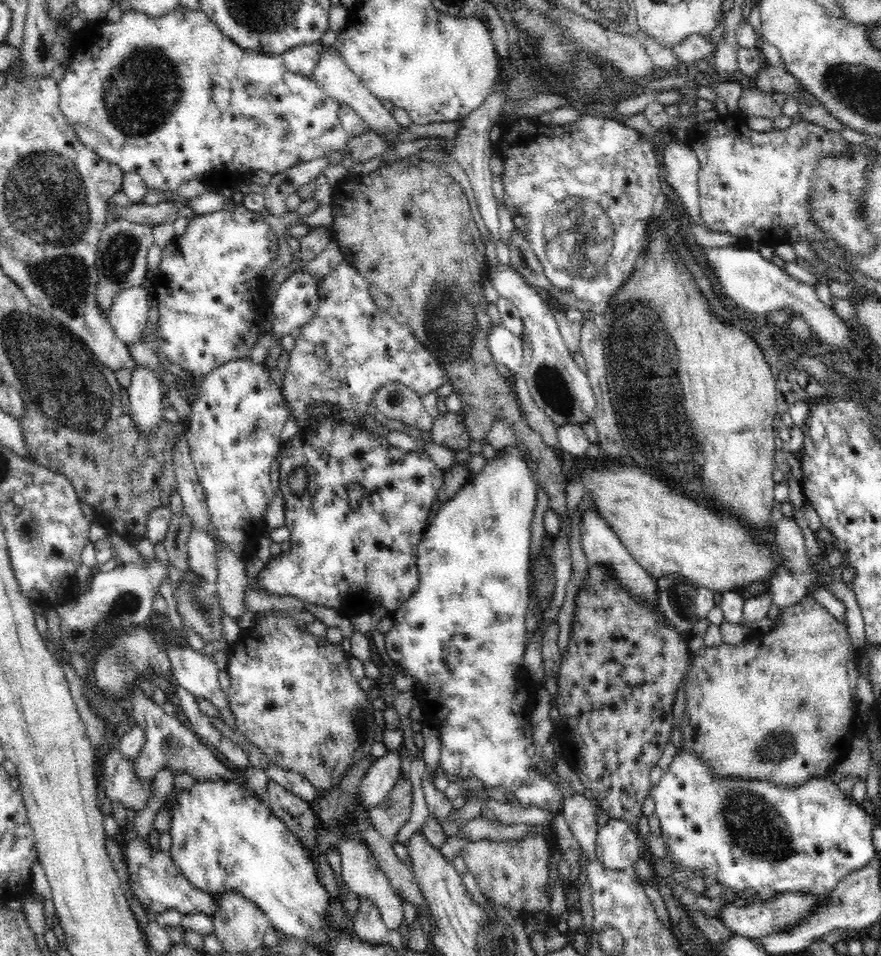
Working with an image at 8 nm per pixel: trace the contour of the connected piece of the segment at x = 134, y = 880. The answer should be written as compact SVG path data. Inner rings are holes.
M128 817L128 820L127 826L119 830L121 841L117 840L116 849L121 851L123 861L126 862L129 874L128 886L148 917L153 918L153 914L176 908L184 916L202 913L214 918L218 903L213 896L194 887L188 878L184 877L184 873L180 873L180 869L176 868L176 863L172 860L170 849L166 851L162 851L159 847L152 849L148 839L140 840L134 831L134 817Z

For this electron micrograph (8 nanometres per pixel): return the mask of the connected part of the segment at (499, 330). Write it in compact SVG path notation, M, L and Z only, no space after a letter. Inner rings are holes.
M493 324L487 338L488 348L496 364L504 364L514 373L523 373L521 339L512 334L504 325Z

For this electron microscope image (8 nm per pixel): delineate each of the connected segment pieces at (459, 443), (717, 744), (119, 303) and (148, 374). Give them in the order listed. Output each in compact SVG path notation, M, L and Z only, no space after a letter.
M447 412L434 419L433 427L429 430L432 442L448 447L450 451L462 451L468 448L469 439L465 429L465 422L459 413Z
M811 596L792 606L781 608L774 619L774 628L764 632L761 638L746 639L739 645L724 642L719 646L709 648L702 645L692 654L690 669L685 676L685 710L682 713L680 726L682 738L676 750L684 750L684 746L688 746L688 750L700 750L699 757L704 758L703 762L712 762L711 769L716 770L716 774L720 774L721 778L762 778L775 782L779 786L800 786L801 783L808 782L810 778L831 776L831 769L836 760L846 756L848 752L846 740L852 736L852 720L854 720L854 714L857 714L856 706L858 705L854 688L856 688L856 679L859 677L854 660L858 659L859 653L860 651L850 642L845 623L839 622Z
M142 285L122 289L117 292L109 306L110 324L119 339L126 346L134 342L142 342L148 318L148 295Z
M136 363L135 372L131 374L129 385L130 415L136 431L140 435L151 437L154 429L163 417L165 406L163 387L157 377L157 371Z

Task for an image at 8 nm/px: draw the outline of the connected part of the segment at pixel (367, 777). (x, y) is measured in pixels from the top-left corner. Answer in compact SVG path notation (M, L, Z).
M388 750L370 765L359 784L360 804L369 811L376 808L388 796L401 777L402 755Z

